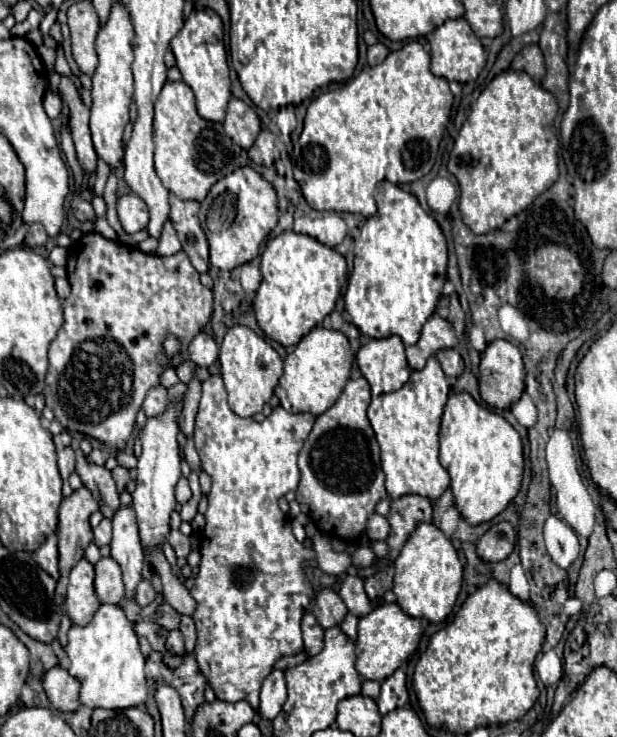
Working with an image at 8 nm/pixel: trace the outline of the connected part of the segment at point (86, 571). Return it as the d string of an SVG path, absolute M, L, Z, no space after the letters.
M81 559L69 575L65 609L73 625L85 627L95 611L99 609L99 601L93 589L93 565L87 559Z

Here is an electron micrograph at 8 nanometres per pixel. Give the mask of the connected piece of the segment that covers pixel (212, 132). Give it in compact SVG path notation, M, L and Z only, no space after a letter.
M167 81L163 85L163 91L155 101L153 141L155 171L163 187L179 199L203 201L209 189L225 177L225 169L231 159L231 139L223 133L221 123L211 123L197 115L195 95L183 81Z

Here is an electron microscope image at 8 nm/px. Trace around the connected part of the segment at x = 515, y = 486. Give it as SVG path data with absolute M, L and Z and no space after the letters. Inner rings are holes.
M469 393L451 395L441 421L439 463L451 475L455 507L469 525L491 521L519 493L523 445L519 433L497 413L481 407Z

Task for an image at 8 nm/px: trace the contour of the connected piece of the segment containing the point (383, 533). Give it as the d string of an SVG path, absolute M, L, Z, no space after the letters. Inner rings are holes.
M373 513L371 519L367 521L365 533L369 535L371 541L377 541L377 539L383 541L383 539L387 539L387 535L389 535L389 523L387 523L387 519L383 515L379 515L379 513Z

